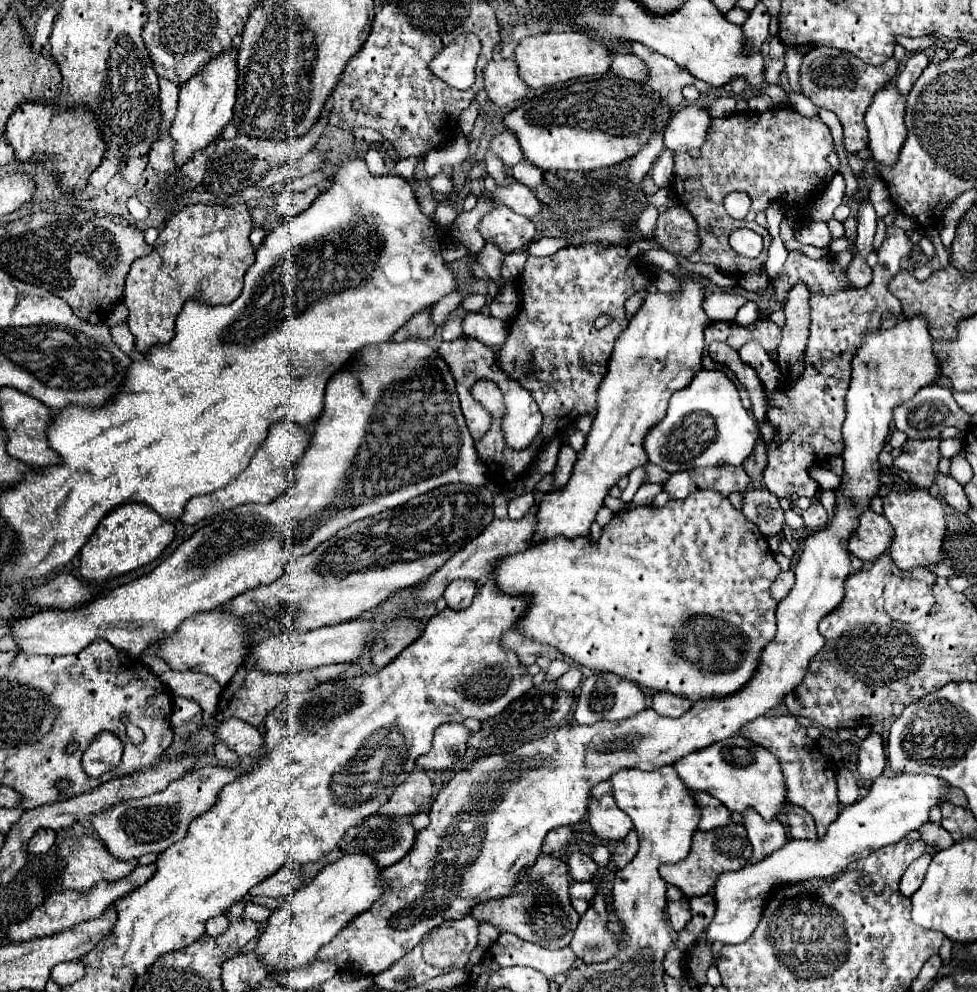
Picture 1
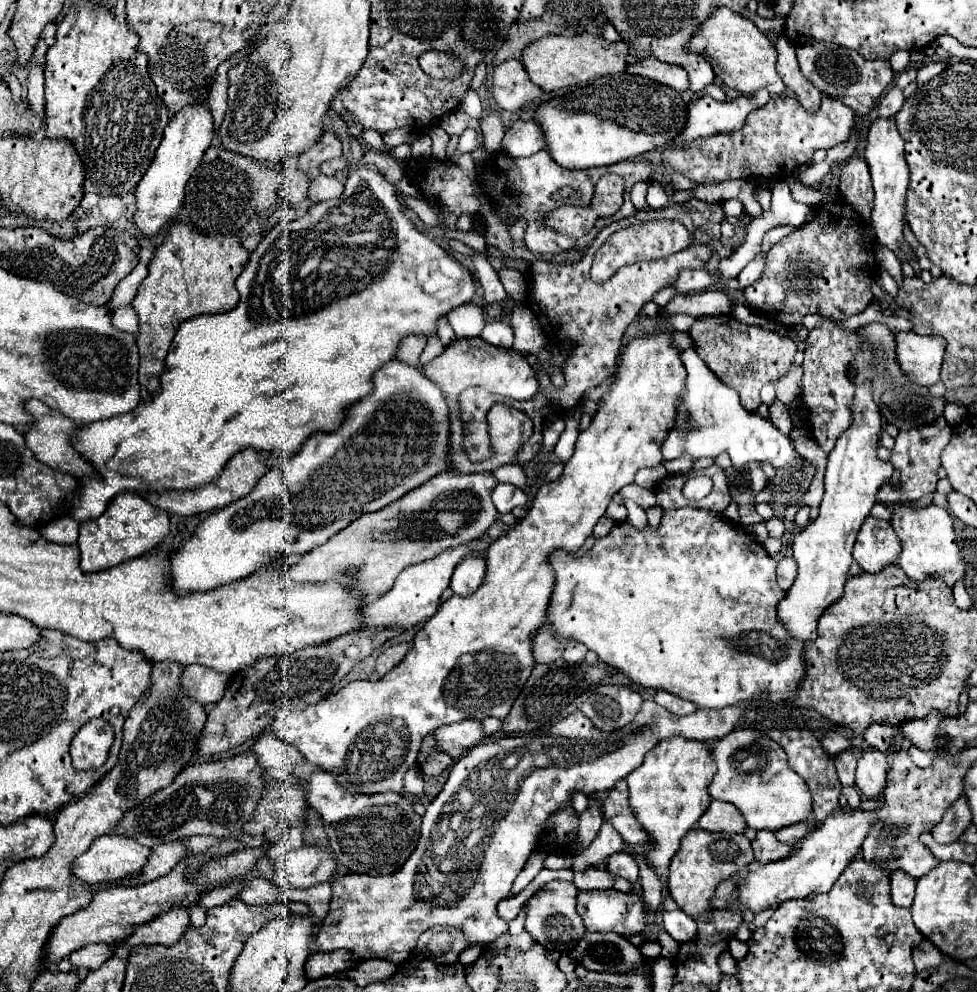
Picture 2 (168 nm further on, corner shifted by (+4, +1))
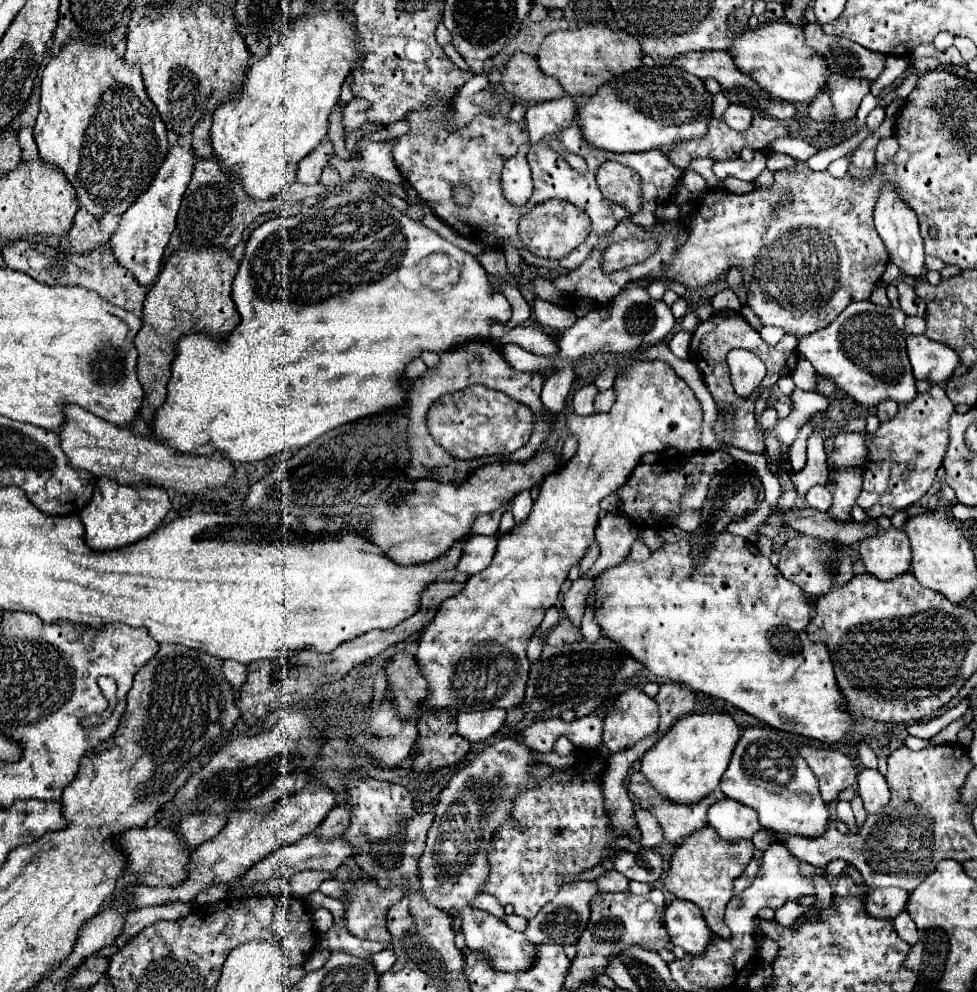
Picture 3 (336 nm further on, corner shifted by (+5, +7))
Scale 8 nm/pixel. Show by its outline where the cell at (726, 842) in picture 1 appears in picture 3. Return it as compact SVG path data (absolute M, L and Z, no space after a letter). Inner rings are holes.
M706 826L704 830L698 830L696 834L688 836L682 846L678 846L670 860L670 870L666 872L664 886L668 892L672 892L680 900L694 902L702 908L706 924L714 930L720 938L732 938L732 932L724 924L724 908L726 902L734 896L734 880L746 870L748 862L754 856L754 844L750 840L740 842L724 842L716 834L712 826Z

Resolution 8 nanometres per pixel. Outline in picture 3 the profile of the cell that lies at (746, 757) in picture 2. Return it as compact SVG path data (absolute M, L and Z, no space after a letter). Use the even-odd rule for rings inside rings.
M746 728L734 748L730 766L720 780L720 790L728 798L754 808L766 830L804 838L820 838L826 832L830 812L820 796L818 780L800 756L796 742L780 730Z

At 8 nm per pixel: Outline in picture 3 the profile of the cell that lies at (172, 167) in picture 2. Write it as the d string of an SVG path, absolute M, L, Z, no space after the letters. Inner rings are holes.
M188 144L170 148L166 162L160 166L160 170L158 170L152 186L148 188L148 192L144 192L136 200L136 204L132 204L122 214L118 228L110 236L108 244L110 244L110 250L116 258L116 262L120 266L128 268L142 286L152 284L156 280L156 276L160 274L164 248L170 240L170 234L174 232L176 214L178 214L180 202L182 202L182 196L184 196L184 192L190 184L194 162L196 162L196 156L194 156L194 152Z

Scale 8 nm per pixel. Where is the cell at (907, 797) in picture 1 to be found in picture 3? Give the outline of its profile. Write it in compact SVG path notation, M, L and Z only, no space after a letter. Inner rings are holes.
M826 872L814 878L814 886L816 886L818 896L820 896L820 894L824 894L824 908L828 908L828 906L832 904L834 892L832 892L832 886L830 886L830 882L828 882L828 878L826 878Z

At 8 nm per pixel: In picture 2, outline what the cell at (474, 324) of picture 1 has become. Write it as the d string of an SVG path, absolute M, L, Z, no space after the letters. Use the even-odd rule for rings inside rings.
M497 320L497 322L489 322L485 324L483 332L481 332L481 338L487 342L487 344L493 344L493 346L499 346L499 348L509 348L513 344L513 330L509 324Z

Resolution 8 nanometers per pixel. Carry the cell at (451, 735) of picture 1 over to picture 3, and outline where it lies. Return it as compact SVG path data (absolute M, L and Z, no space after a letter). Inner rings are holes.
M490 708L480 712L460 712L458 714L458 734L470 742L484 742L496 734L506 720L506 710Z

